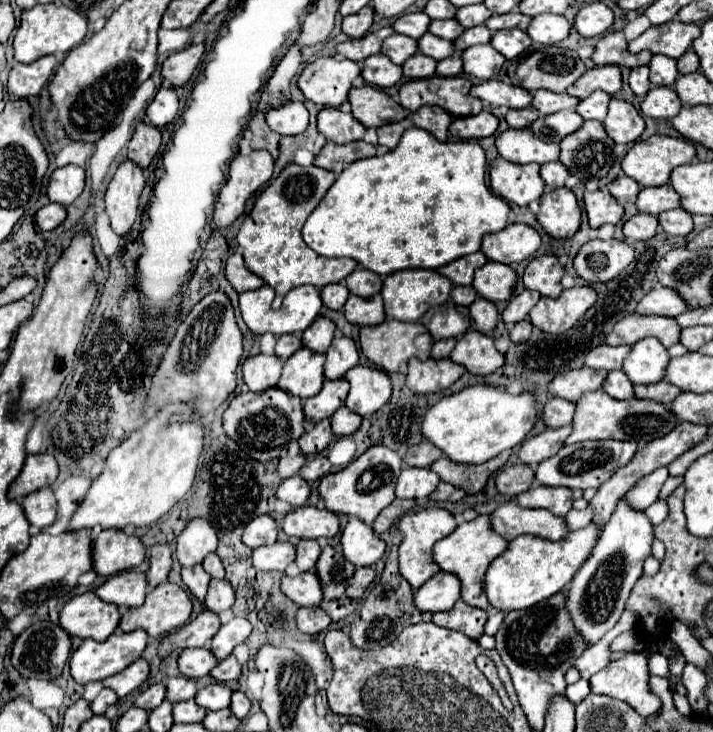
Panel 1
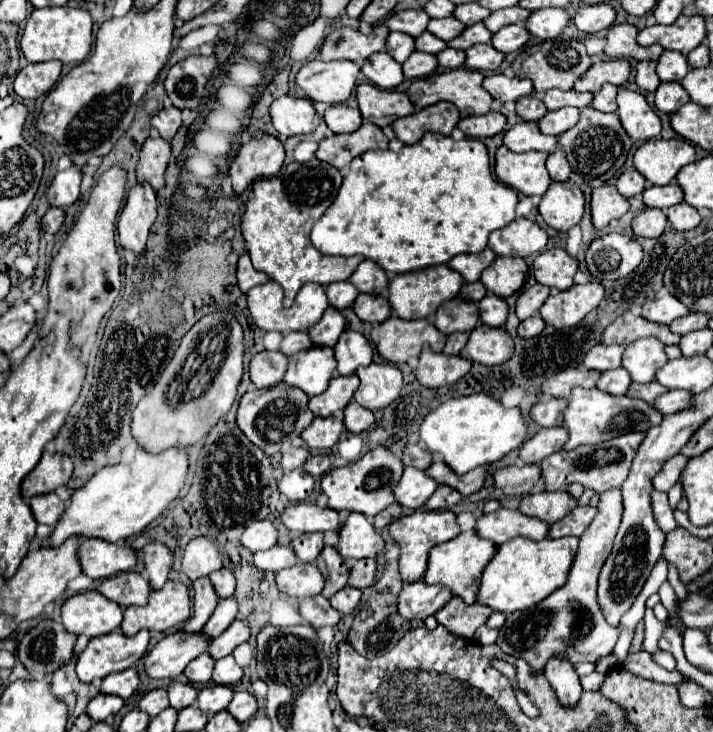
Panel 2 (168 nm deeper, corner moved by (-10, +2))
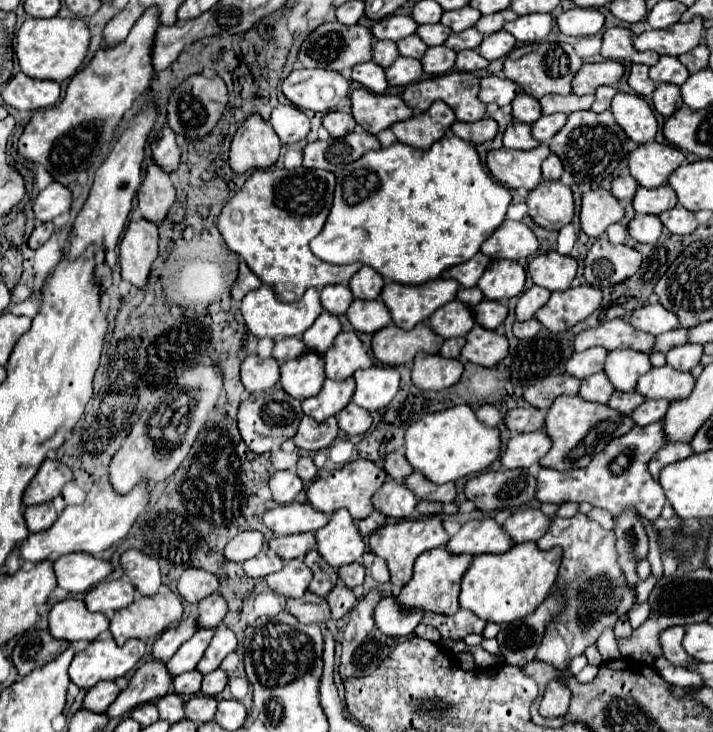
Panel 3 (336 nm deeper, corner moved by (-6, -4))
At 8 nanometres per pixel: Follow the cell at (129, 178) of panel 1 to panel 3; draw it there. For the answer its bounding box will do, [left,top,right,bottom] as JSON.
[120,221,158,289]

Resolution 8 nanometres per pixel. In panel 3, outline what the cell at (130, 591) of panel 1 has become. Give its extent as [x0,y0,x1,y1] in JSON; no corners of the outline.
[84,579,134,613]

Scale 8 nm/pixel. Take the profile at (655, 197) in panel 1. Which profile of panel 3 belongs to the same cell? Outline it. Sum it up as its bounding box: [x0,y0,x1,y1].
[634,185,678,215]

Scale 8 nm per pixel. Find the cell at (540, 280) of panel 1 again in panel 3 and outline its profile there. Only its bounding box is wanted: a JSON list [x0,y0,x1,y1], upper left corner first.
[528,251,576,291]

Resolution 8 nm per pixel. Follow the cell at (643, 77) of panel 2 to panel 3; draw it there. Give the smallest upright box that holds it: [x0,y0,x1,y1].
[628,65,656,97]

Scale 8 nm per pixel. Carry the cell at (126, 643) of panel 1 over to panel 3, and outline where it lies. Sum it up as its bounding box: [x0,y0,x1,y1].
[68,639,144,689]

